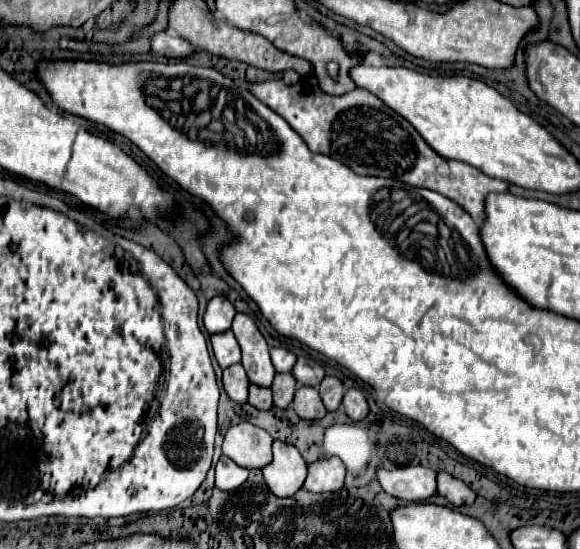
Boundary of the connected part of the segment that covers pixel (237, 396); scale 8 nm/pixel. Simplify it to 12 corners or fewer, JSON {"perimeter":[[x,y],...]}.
{"perimeter":[[241,364],[223,370],[223,386],[233,402],[247,402],[249,378]]}

